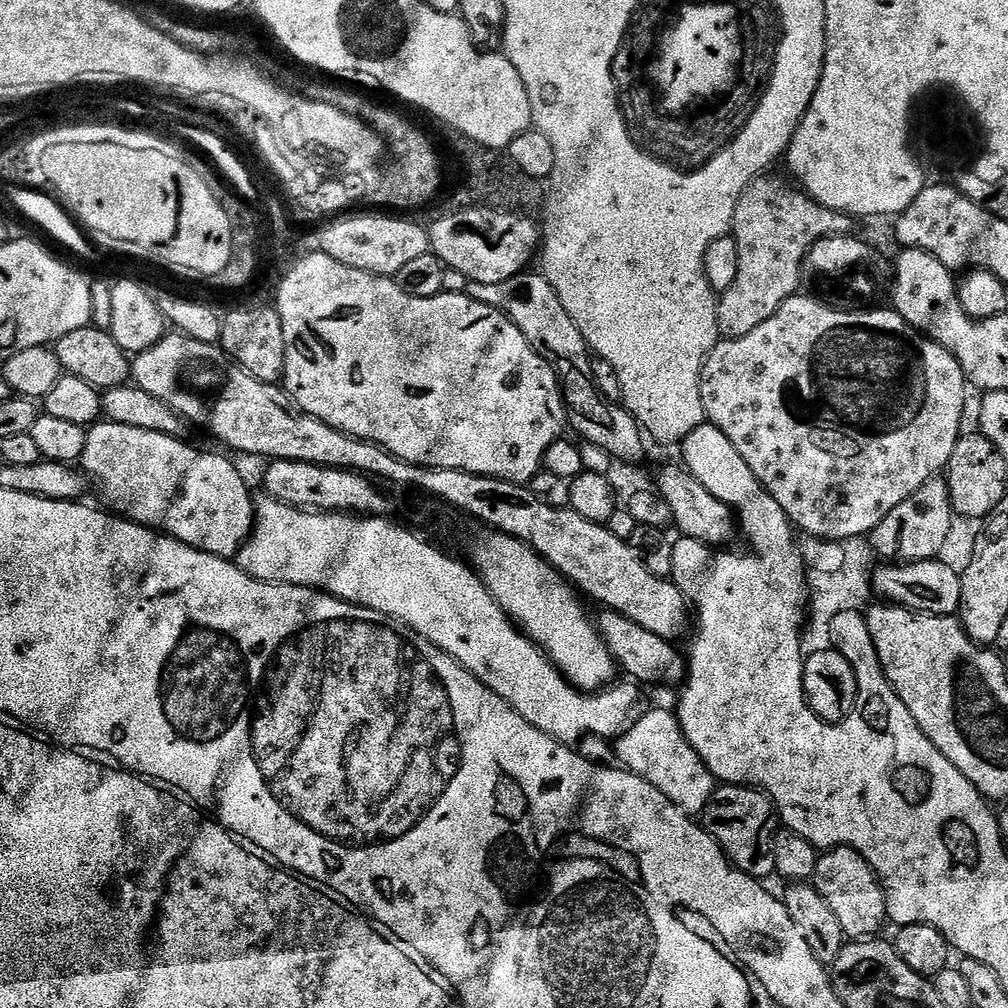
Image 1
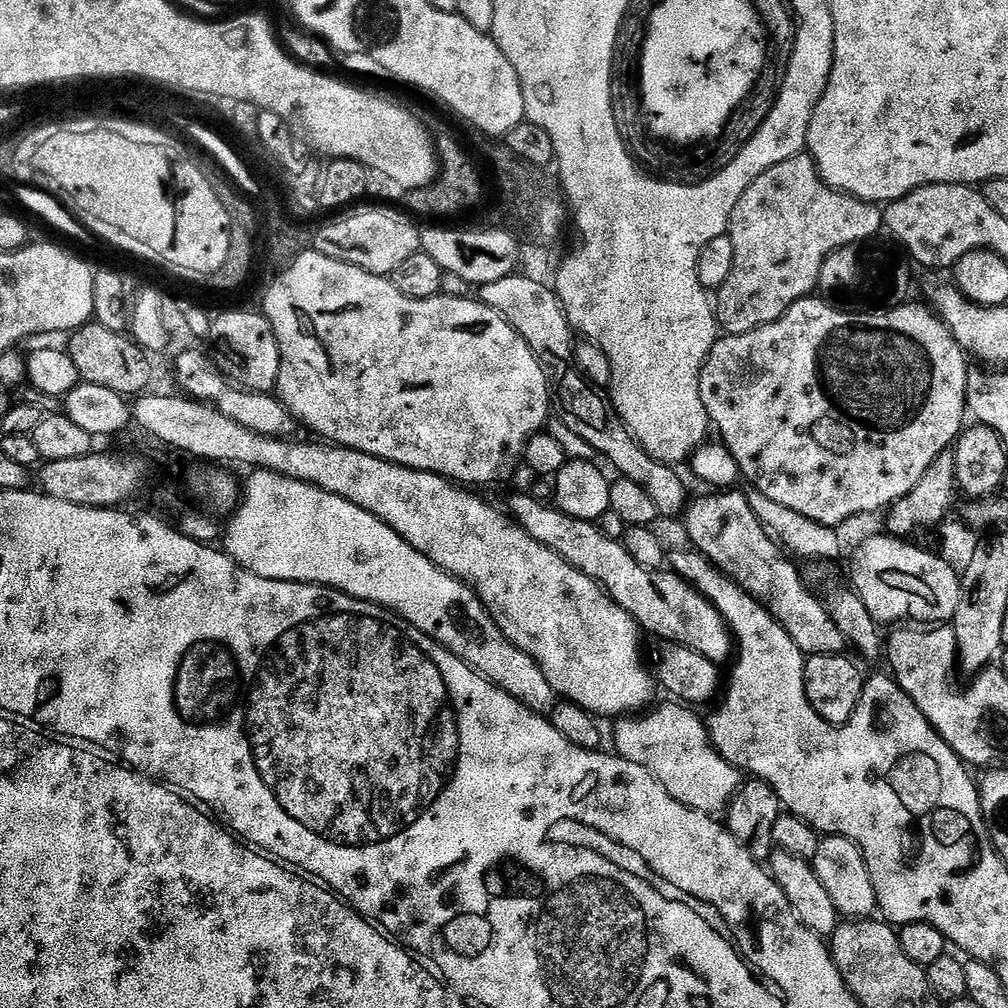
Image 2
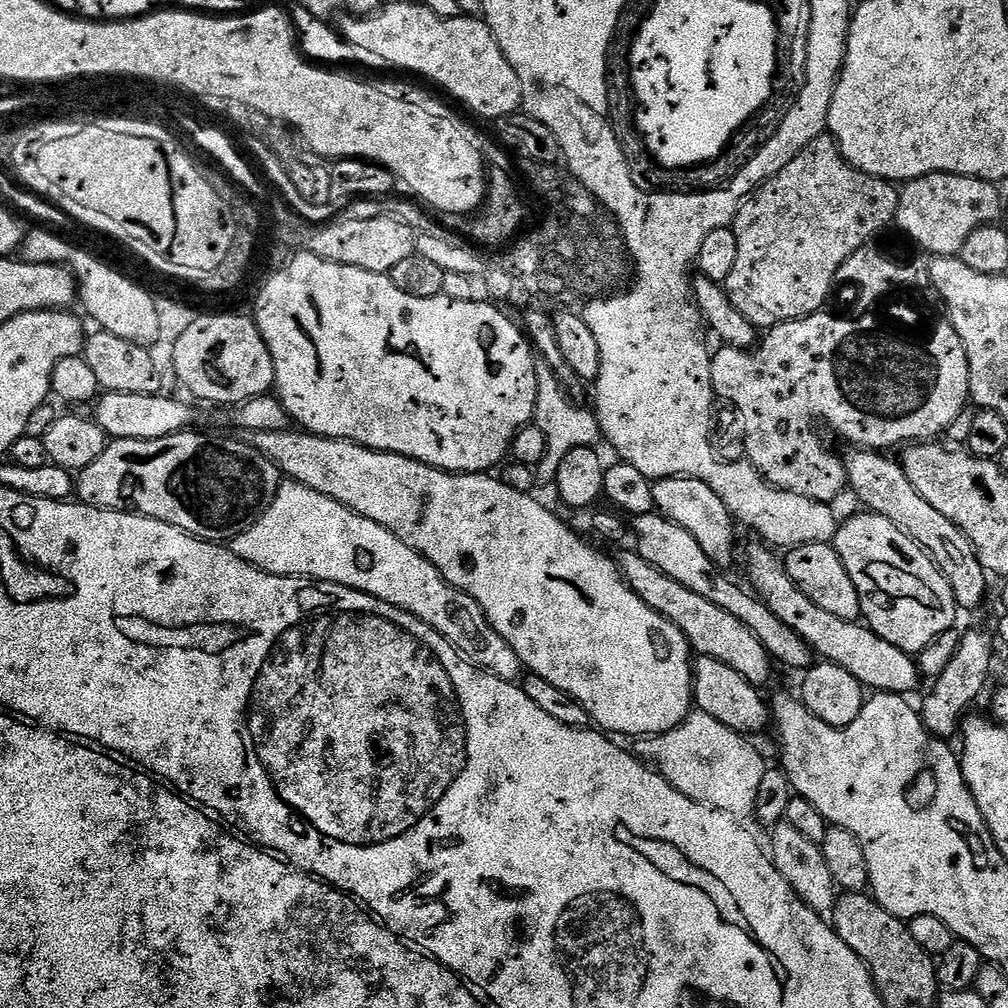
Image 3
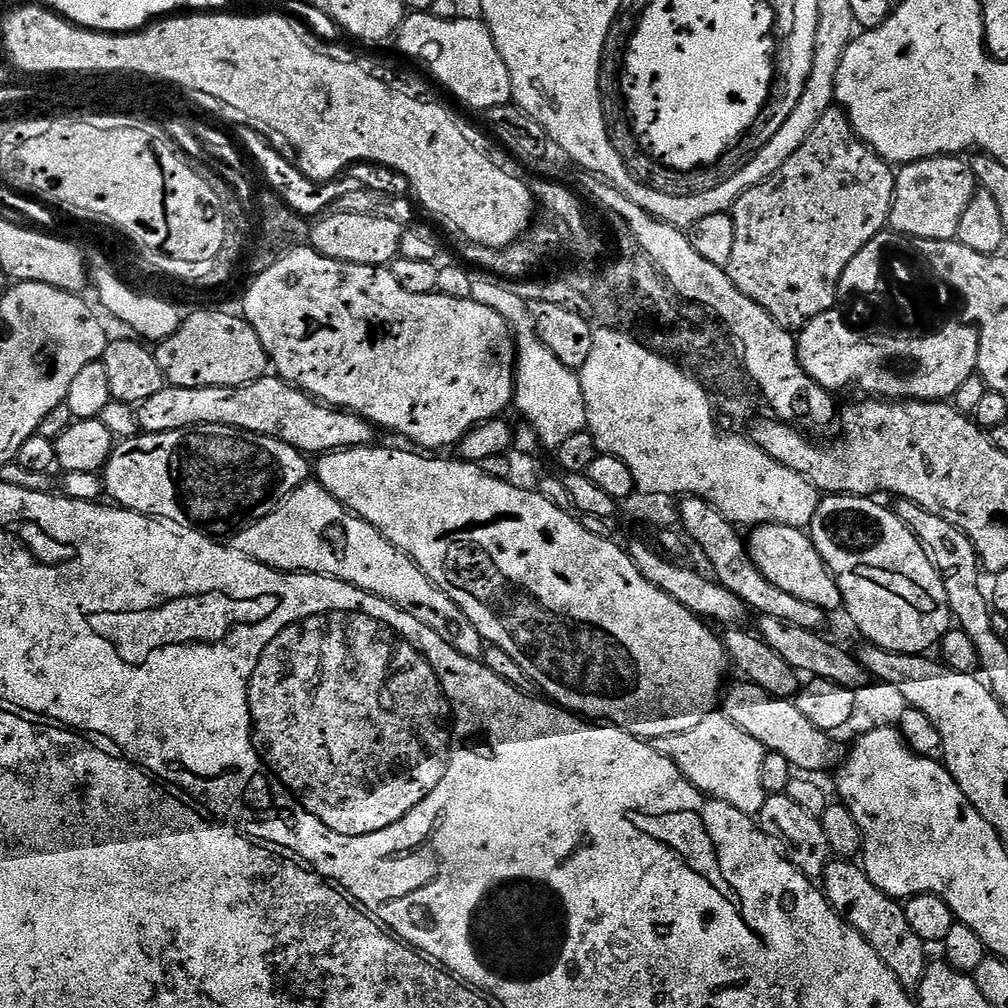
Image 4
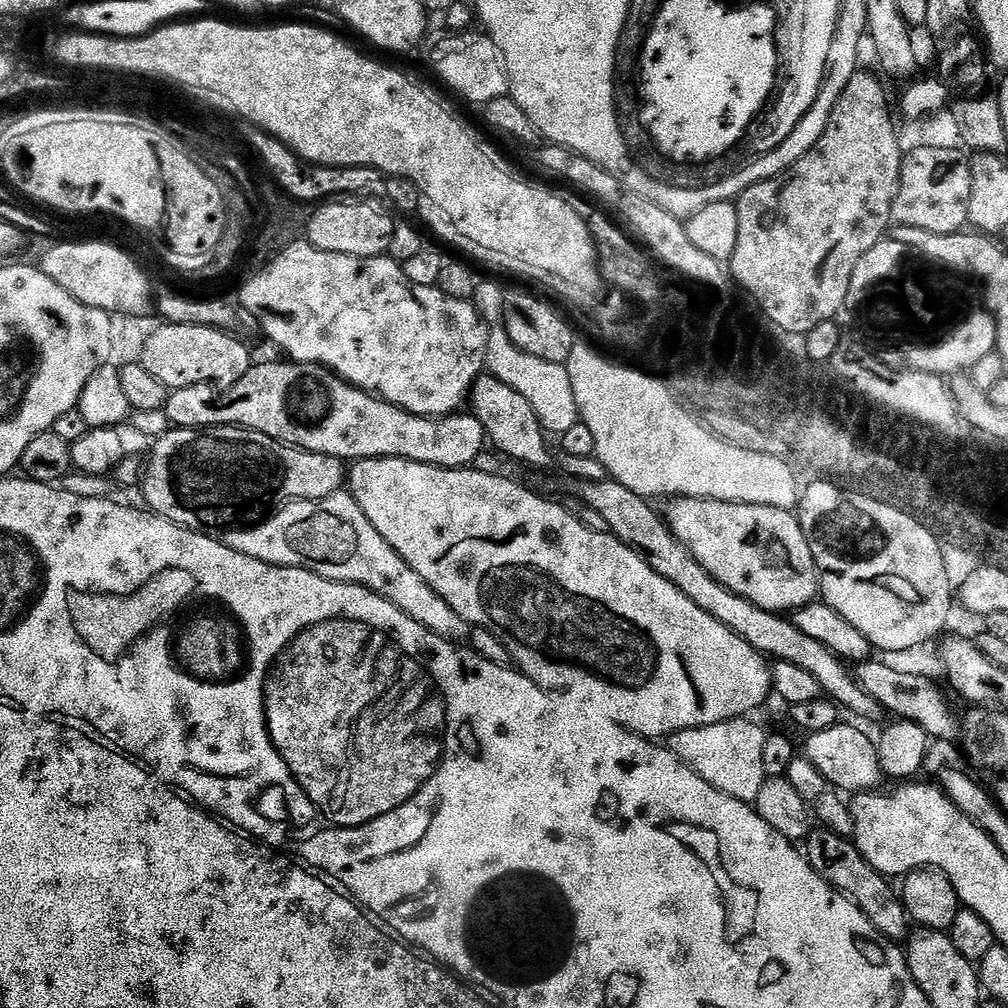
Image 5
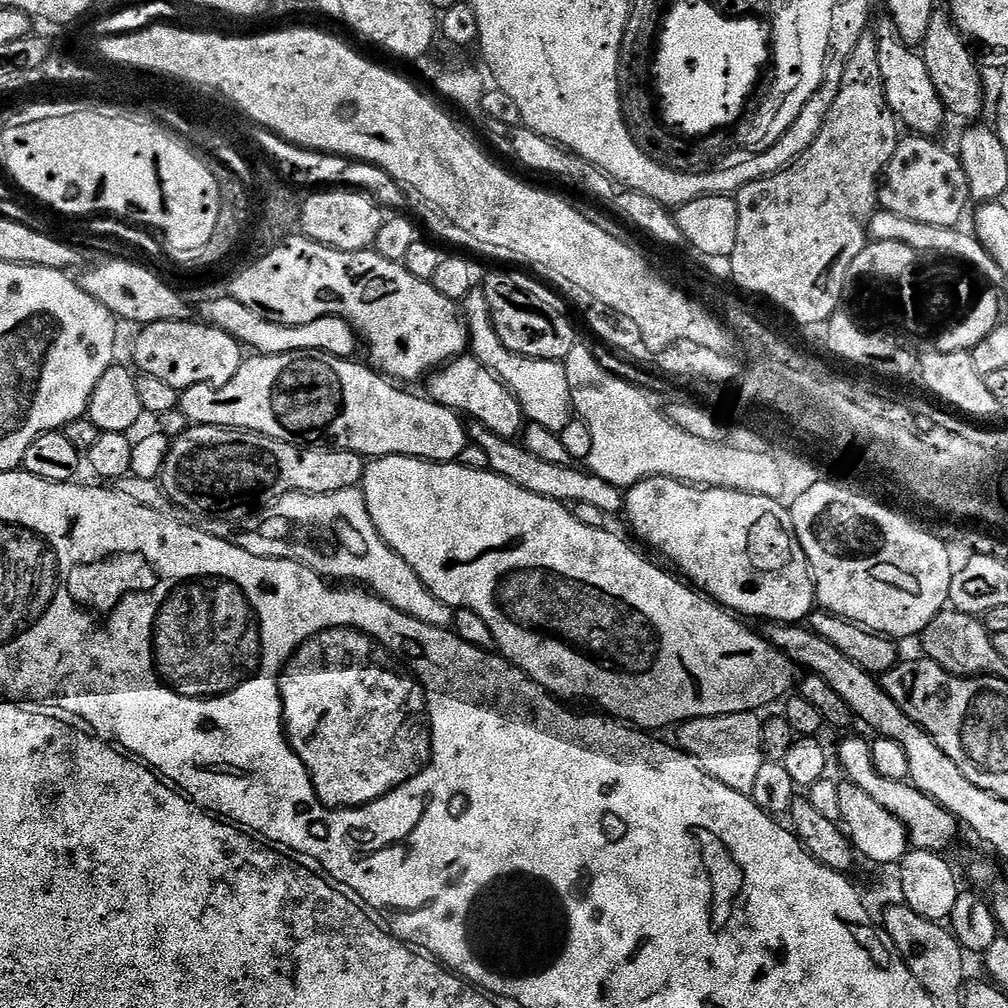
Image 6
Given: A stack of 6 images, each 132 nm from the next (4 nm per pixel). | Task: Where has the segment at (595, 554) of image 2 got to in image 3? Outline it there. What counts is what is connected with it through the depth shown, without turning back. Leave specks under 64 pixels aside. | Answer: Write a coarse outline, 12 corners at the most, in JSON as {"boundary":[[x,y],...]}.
{"boundary":[[635,550],[618,567],[693,653],[756,688],[774,661],[734,614],[678,586]]}

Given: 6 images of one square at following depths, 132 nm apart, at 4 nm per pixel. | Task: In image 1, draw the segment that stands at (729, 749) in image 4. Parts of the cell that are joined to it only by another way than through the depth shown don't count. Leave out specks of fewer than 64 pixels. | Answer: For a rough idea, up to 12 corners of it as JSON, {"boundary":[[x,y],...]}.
{"boundary":[[675,711],[615,741],[627,771],[703,813],[718,787]]}

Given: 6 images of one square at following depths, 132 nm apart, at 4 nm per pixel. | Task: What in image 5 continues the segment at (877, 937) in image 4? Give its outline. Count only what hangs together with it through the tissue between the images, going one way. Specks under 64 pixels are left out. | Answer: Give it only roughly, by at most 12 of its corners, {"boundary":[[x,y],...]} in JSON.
{"boundary":[[820,828],[804,853],[883,939],[909,935],[903,899],[853,841]]}

